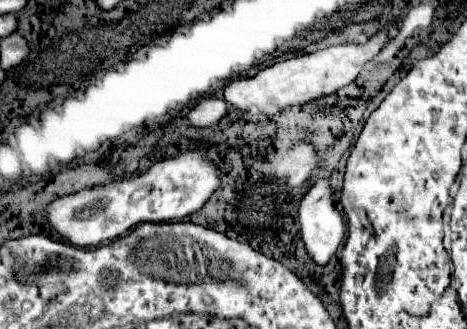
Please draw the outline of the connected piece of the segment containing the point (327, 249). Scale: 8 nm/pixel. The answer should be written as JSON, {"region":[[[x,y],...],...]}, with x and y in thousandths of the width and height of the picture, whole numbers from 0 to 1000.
{"region":[[[681,547],[664,584],[647,602],[642,614],[642,681],[647,681],[647,729],[655,742],[660,772],[668,778],[668,790],[685,809],[694,809],[719,766],[719,754],[728,748],[737,705],[741,705],[741,681],[732,669],[732,650],[719,638],[715,620],[715,590],[707,571],[707,547]]]}

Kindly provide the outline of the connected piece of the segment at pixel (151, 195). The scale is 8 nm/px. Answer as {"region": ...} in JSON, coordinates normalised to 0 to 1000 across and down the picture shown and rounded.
{"region":[[[398,456],[325,498],[321,517],[296,535],[180,571],[163,590],[124,602],[99,632],[99,657],[133,729],[158,748],[206,748],[270,711],[304,675],[390,669],[424,644],[467,565],[467,498],[441,480],[428,456]]]}

